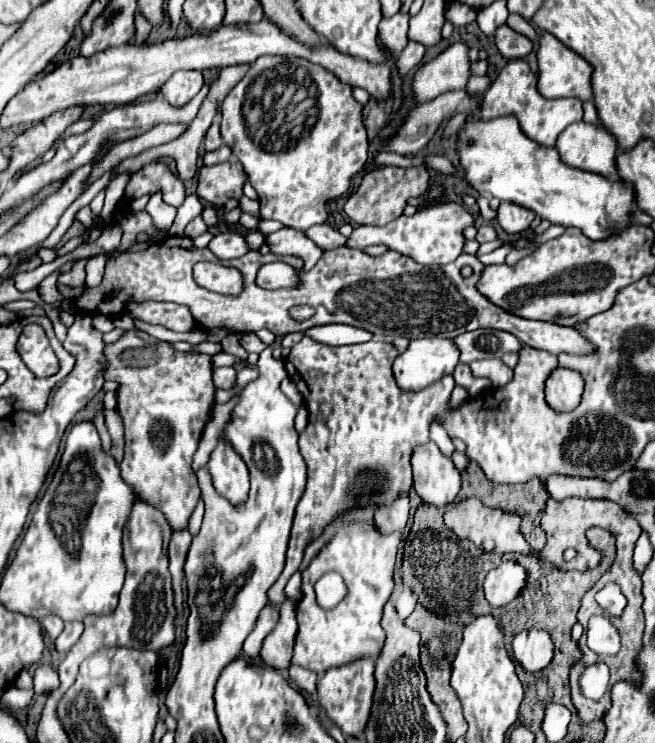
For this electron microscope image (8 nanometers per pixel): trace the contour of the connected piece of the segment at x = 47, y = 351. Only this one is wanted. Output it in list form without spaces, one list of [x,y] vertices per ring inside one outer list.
[[[28,323],[24,327],[16,347],[26,366],[26,362],[38,363],[29,368],[38,378],[54,375],[58,371],[58,359],[48,343],[44,329],[38,323]]]

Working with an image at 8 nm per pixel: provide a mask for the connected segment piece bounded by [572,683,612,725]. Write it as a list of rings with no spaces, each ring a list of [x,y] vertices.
[[[576,683],[576,685],[572,685],[572,703],[574,703],[576,711],[578,711],[580,723],[582,723],[582,725],[588,725],[588,723],[592,723],[594,719],[602,719],[602,715],[610,709],[610,705],[612,705],[612,701],[610,701],[610,687],[606,689],[604,697],[596,703],[596,701],[586,699],[586,697],[582,695],[582,691],[580,691],[580,685]]]

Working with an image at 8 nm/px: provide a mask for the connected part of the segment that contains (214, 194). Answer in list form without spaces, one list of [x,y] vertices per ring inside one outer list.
[[[226,161],[198,171],[196,193],[212,207],[222,207],[228,199],[240,199],[246,173],[238,161]]]

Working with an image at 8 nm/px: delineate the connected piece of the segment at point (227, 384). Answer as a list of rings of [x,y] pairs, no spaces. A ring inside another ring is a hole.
[[[217,368],[213,370],[213,382],[216,388],[230,390],[234,387],[236,371],[233,368]]]

